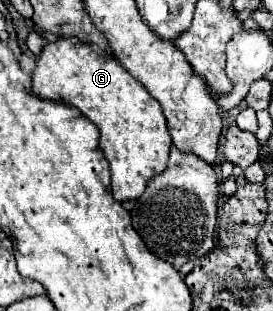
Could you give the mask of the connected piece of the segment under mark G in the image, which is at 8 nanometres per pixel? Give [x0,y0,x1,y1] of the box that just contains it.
[31,38,171,202]

